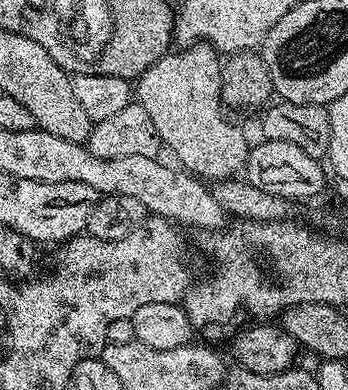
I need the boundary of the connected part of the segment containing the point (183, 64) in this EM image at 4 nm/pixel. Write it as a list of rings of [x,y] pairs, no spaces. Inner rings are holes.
[[[206,41],[179,52],[165,54],[138,78],[134,90],[137,103],[150,115],[163,145],[176,154],[185,171],[210,182],[233,179],[245,171],[250,141],[222,116],[223,61]]]

